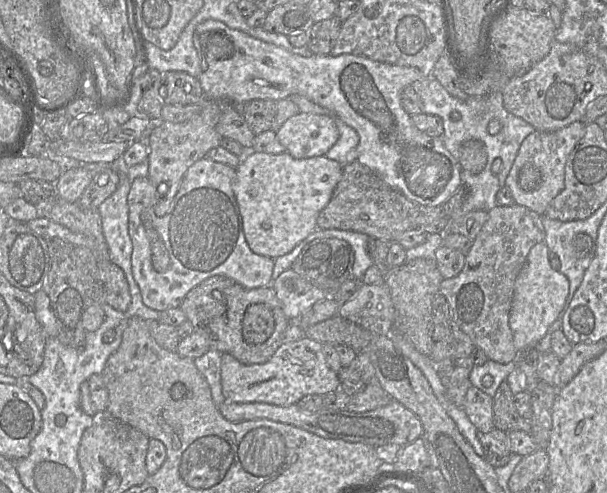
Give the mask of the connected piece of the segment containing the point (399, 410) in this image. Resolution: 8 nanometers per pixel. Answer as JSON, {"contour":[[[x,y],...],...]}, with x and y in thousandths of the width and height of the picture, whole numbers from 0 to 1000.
{"contour":[[[654,811],[606,836],[578,836],[532,828],[521,836],[506,836],[491,819],[456,824],[440,817],[382,817],[369,813],[359,824],[366,844],[377,856],[399,856],[422,850],[443,850],[478,860],[532,888],[563,890],[573,897],[601,899],[614,907],[638,901],[669,905],[699,884],[699,870],[690,848]]]}

